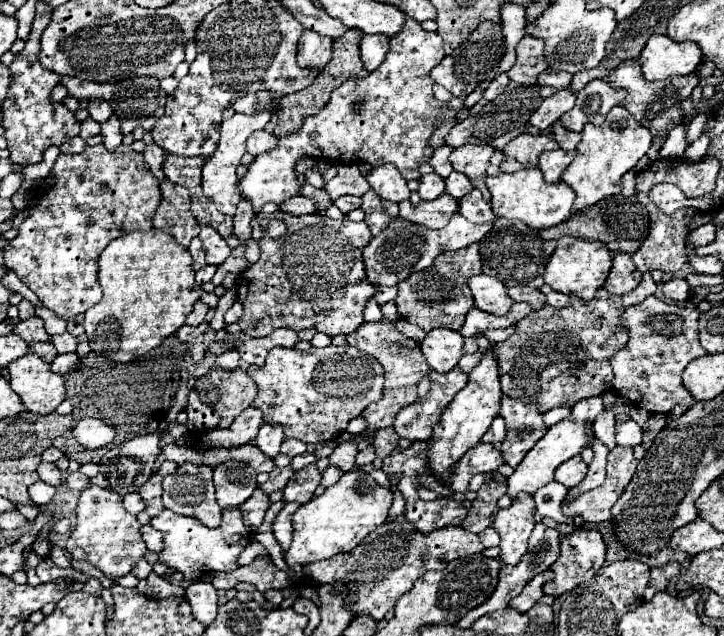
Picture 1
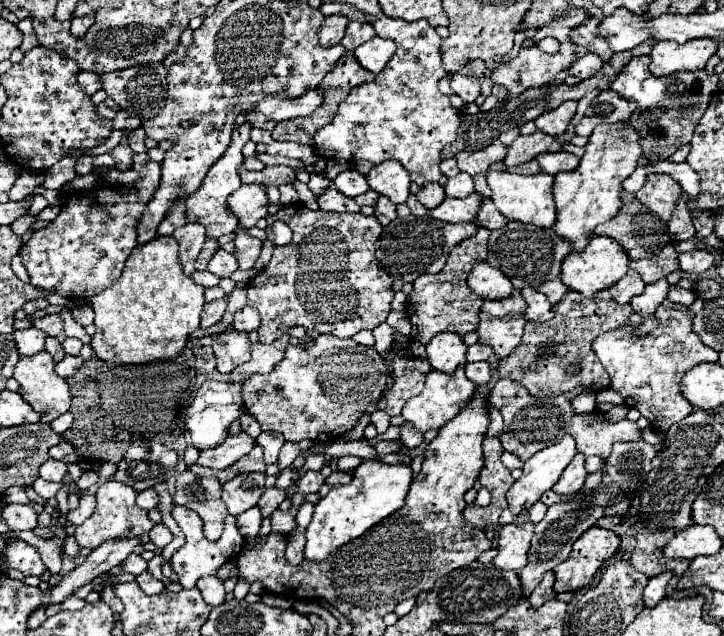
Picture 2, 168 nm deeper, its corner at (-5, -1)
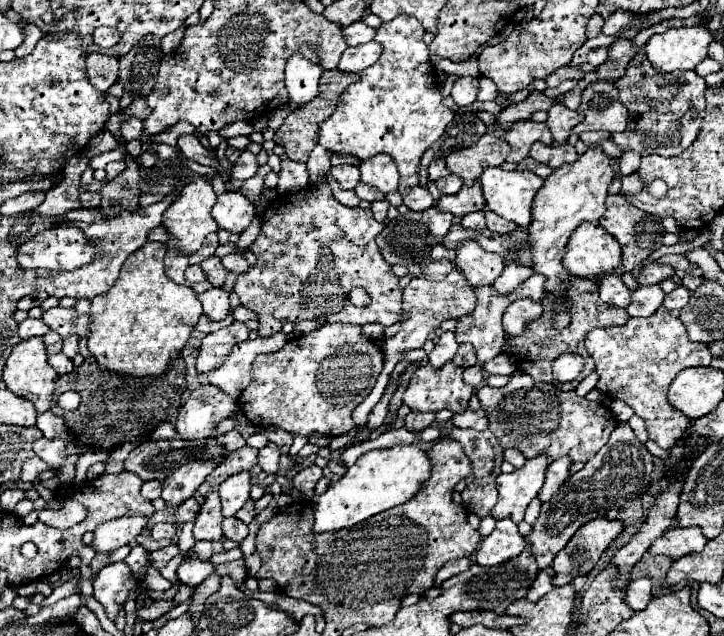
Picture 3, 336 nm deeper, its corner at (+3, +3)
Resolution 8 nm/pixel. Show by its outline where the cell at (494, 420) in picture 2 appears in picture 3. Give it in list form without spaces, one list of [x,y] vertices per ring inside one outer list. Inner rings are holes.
[[[476,396],[470,398],[468,410],[464,410],[460,414],[454,414],[452,422],[458,428],[474,428],[474,430],[486,430],[488,428],[488,416],[486,416],[486,412],[480,406],[480,400]]]

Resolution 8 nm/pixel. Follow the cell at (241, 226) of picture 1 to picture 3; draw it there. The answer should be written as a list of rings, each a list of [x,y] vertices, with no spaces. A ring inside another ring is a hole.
[[[228,254],[228,256],[224,256],[224,258],[222,258],[222,264],[224,264],[230,272],[234,272],[234,274],[242,274],[242,272],[248,270],[248,262],[246,262],[244,256],[240,256],[240,254]]]

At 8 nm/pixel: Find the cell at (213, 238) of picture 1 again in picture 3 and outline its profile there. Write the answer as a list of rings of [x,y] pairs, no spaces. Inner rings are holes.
[[[212,256],[212,258],[204,260],[200,266],[202,266],[204,274],[206,274],[206,280],[212,286],[222,286],[224,284],[224,280],[228,276],[228,270],[224,270],[224,266],[222,266],[222,262],[220,262],[218,256]]]

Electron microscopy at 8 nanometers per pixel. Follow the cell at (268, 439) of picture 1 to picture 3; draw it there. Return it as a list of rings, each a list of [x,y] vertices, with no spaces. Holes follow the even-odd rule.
[[[268,442],[264,448],[260,448],[260,454],[258,454],[258,466],[260,466],[264,472],[276,474],[276,472],[278,472],[278,458],[280,458],[278,446],[272,444],[272,442]]]

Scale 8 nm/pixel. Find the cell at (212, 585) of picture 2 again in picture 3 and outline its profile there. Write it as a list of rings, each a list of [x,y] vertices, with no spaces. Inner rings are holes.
[[[188,560],[182,562],[176,570],[178,580],[186,586],[198,586],[200,582],[204,582],[210,574],[214,574],[216,568],[212,562],[202,562],[202,560]]]

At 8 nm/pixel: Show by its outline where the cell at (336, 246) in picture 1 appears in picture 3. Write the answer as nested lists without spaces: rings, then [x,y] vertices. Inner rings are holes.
[[[326,180],[320,190],[304,188],[270,202],[262,220],[262,232],[250,244],[250,250],[256,254],[258,264],[252,266],[248,272],[240,274],[234,282],[234,292],[240,296],[240,302],[258,314],[258,334],[266,338],[276,334],[284,322],[300,320],[342,322],[358,326],[372,322],[390,326],[402,320],[402,290],[398,290],[398,278],[390,272],[392,268],[384,262],[374,242],[382,228],[384,224],[374,220],[372,210],[348,208],[336,202],[330,194],[330,188],[326,186]],[[358,286],[368,292],[368,306],[356,308],[350,302],[350,290]]]

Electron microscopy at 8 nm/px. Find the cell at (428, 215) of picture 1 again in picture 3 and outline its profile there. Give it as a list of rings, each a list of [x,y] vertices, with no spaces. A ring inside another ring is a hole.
[[[479,181],[474,186],[462,186],[462,190],[454,196],[442,196],[436,204],[436,210],[444,210],[444,212],[452,212],[456,220],[462,220],[466,214],[476,212],[476,210],[484,210],[486,208],[486,200],[482,196],[482,188]]]

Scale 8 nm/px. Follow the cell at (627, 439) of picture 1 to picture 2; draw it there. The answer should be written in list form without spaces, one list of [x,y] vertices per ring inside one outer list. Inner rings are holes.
[[[498,380],[494,388],[488,394],[488,402],[496,406],[502,412],[504,418],[504,434],[500,436],[500,442],[506,452],[516,454],[522,462],[532,458],[536,452],[544,450],[546,446],[552,446],[558,442],[564,434],[570,434],[576,440],[576,450],[584,456],[600,456],[602,460],[608,458],[610,448],[618,440],[640,440],[640,430],[636,422],[630,422],[628,418],[610,424],[604,414],[590,412],[590,414],[578,414],[574,412],[572,404],[564,396],[554,398],[536,398],[532,396],[520,382],[514,380]]]

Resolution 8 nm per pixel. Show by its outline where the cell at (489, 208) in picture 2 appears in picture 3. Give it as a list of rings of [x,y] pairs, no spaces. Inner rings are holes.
[[[486,210],[484,214],[486,214],[486,224],[488,224],[488,230],[492,230],[492,232],[506,234],[506,232],[512,232],[512,230],[516,230],[516,228],[518,228],[514,222],[508,222],[508,220],[504,220],[502,216],[494,214],[492,210]]]

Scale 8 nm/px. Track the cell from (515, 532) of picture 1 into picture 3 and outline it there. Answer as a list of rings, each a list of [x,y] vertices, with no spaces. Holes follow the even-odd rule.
[[[502,518],[496,522],[496,528],[490,536],[480,542],[476,552],[476,562],[482,566],[502,564],[526,548],[526,538],[518,532],[518,526],[510,518]]]

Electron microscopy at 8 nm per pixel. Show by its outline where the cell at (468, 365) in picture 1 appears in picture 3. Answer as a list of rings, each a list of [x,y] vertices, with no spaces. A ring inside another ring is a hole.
[[[480,364],[470,366],[470,368],[464,368],[462,378],[464,378],[464,382],[466,382],[466,384],[470,384],[470,386],[478,388],[478,386],[482,386],[482,384],[484,384],[484,368],[482,368]]]

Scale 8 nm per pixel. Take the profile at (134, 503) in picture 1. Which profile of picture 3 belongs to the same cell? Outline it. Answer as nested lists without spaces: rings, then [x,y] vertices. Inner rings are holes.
[[[148,480],[144,482],[140,494],[146,498],[146,500],[154,500],[154,498],[160,498],[160,492],[162,492],[162,484],[160,480]]]

